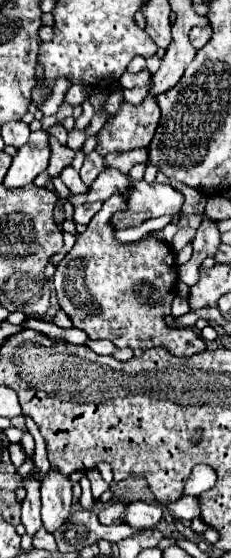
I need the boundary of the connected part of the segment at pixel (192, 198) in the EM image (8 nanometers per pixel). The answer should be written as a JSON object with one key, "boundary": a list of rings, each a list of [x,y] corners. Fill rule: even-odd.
{"boundary":[[[170,181],[170,185],[172,185],[174,189],[178,189],[178,191],[182,191],[184,197],[186,197],[186,201],[184,201],[184,209],[182,209],[184,215],[188,215],[188,213],[194,213],[194,215],[202,213],[204,205],[206,205],[206,199],[204,199],[196,189],[186,187],[186,185],[180,183],[180,181]]]}

